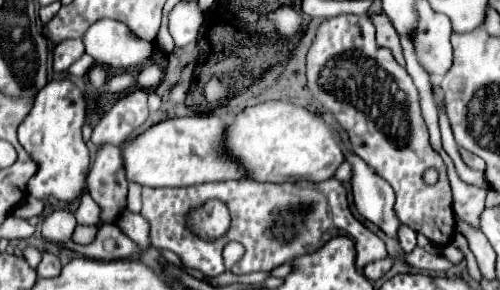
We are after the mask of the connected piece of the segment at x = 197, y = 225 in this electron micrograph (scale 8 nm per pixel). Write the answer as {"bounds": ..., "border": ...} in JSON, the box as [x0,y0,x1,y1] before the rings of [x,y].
{"bounds":[190,201,230,239],"border":[[[208,201],[190,213],[190,225],[204,239],[222,237],[230,227],[230,215],[224,203]]]}

